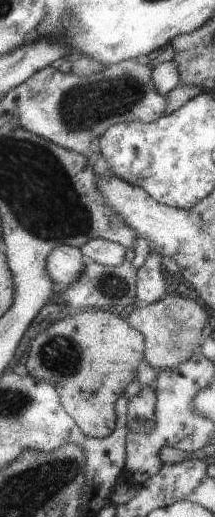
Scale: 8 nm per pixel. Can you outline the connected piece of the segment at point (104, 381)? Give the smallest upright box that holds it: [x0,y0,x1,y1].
[27,308,145,438]

